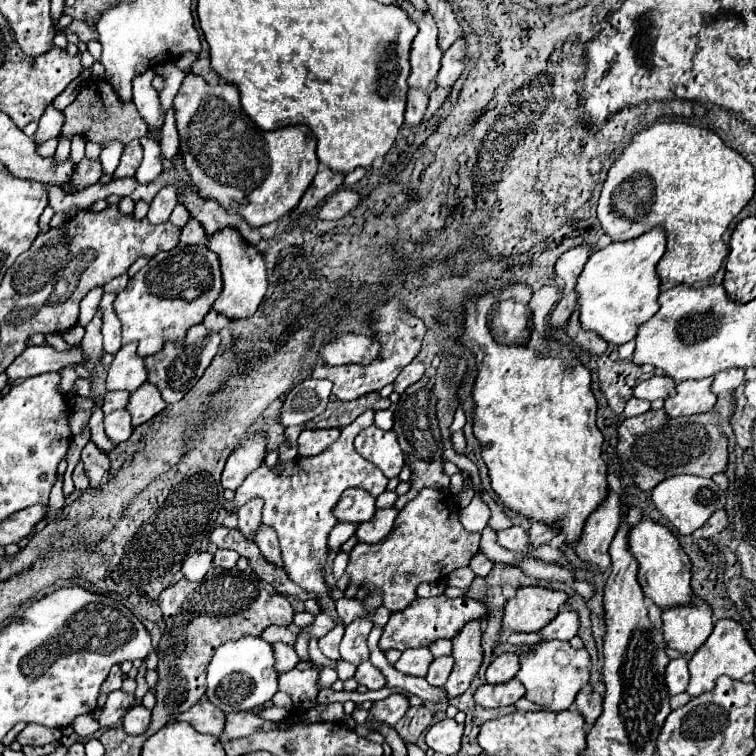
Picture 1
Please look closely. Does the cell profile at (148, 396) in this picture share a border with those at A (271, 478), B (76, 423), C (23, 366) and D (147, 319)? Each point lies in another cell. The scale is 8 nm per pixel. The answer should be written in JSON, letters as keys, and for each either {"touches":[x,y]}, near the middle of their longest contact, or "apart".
{"A":"apart","B":"apart","C":"apart","D":"apart"}

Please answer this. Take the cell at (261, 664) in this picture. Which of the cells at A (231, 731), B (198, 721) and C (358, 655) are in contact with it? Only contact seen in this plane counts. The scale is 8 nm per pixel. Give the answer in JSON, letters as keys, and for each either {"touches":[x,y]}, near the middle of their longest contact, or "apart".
{"A":{"touches":[239,711]},"B":{"touches":[215,705]},"C":"apart"}

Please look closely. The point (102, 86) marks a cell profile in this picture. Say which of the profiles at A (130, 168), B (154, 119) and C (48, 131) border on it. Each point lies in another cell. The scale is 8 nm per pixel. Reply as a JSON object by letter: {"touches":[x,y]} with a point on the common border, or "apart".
{"A":{"touches":[131,141]},"B":{"touches":[139,113]},"C":{"touches":[63,121]}}

